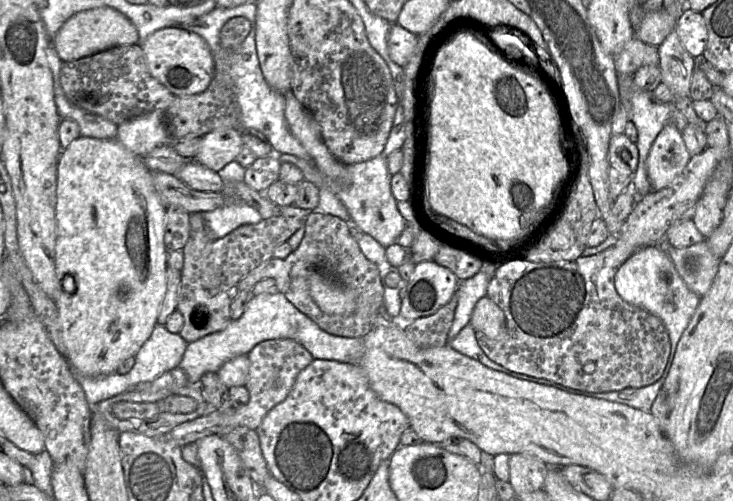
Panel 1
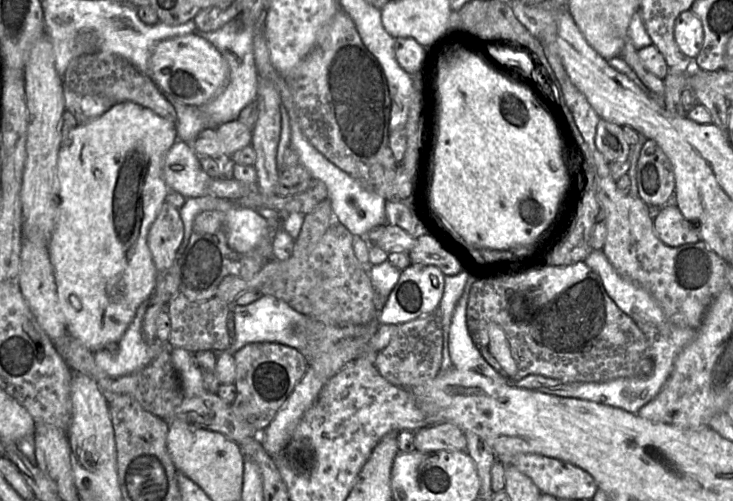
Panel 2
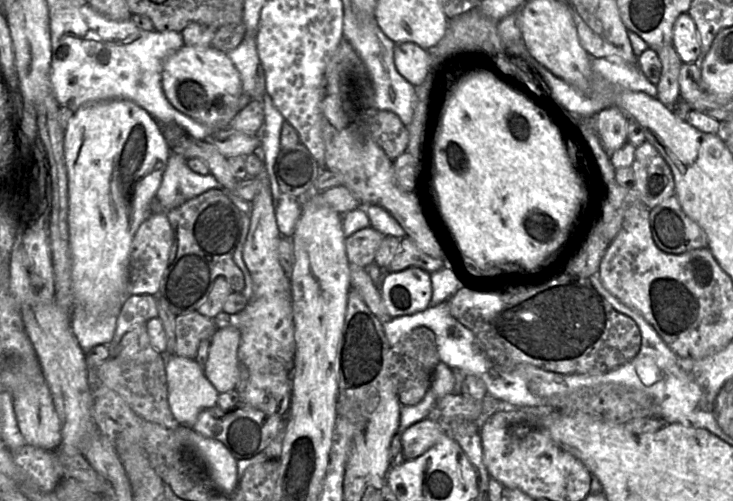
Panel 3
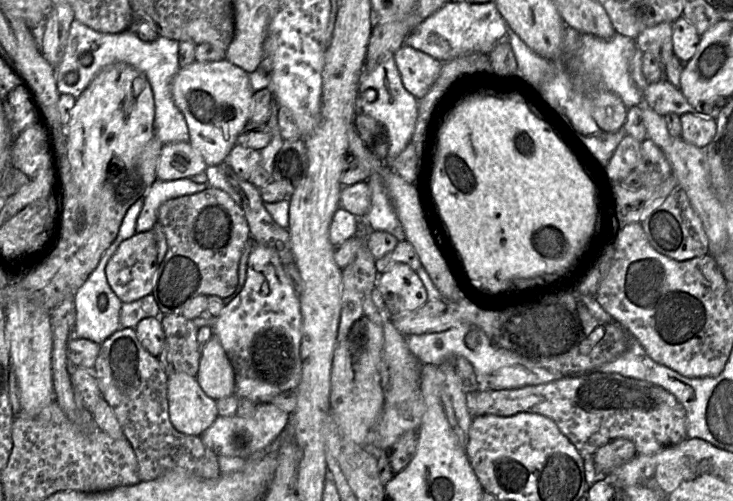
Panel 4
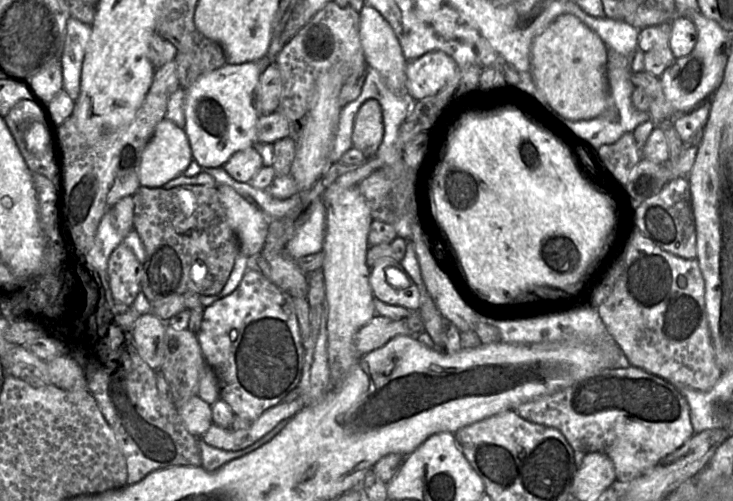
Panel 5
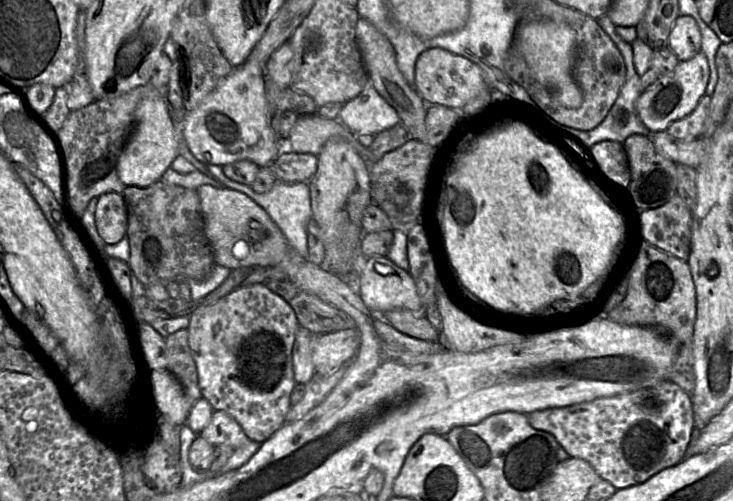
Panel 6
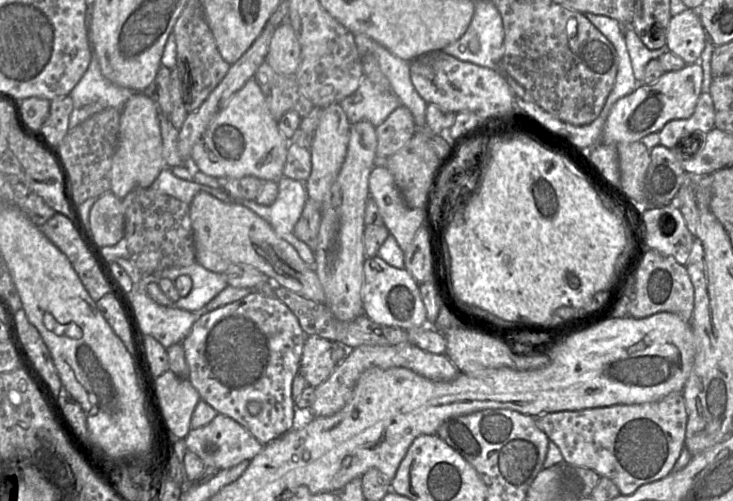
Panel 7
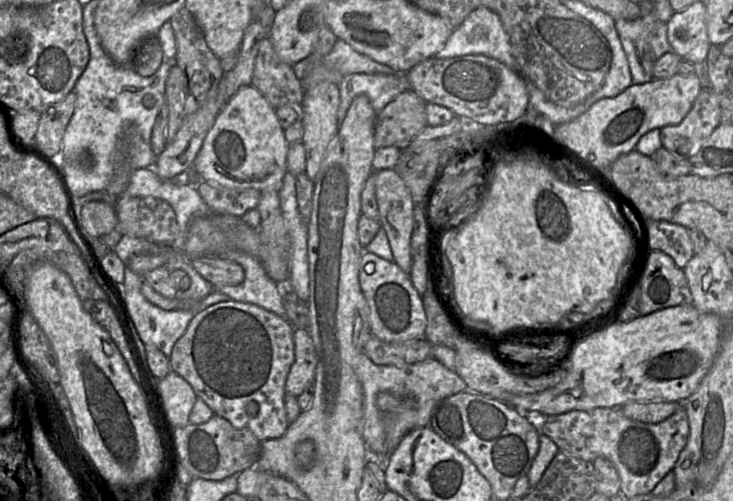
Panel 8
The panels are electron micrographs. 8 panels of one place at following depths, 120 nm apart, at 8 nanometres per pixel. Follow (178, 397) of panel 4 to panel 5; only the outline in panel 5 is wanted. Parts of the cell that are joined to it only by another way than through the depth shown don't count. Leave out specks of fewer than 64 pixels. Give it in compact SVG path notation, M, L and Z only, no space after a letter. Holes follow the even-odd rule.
M199 395L178 406L178 413L187 431L196 437L202 437L213 423L212 407Z

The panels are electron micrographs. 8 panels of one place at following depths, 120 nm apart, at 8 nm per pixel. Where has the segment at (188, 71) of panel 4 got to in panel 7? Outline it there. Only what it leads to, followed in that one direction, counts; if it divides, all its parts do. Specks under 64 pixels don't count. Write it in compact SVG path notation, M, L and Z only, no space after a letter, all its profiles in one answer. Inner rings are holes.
M251 78L230 98L225 107L209 124L202 137L194 145L191 159L201 172L217 179L221 177L242 178L255 176L262 181L278 182L283 177L288 144L289 141L280 133L277 121L270 113L261 88L254 78Z

